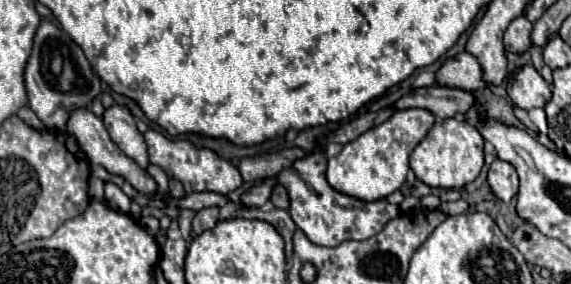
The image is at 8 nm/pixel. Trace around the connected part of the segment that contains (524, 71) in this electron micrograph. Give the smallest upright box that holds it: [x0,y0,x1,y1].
[508,67,550,109]

